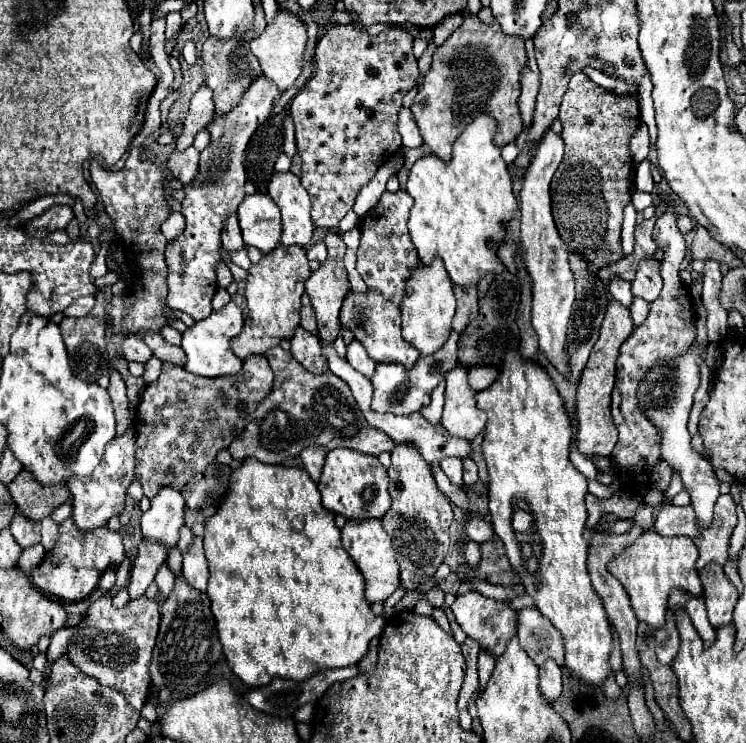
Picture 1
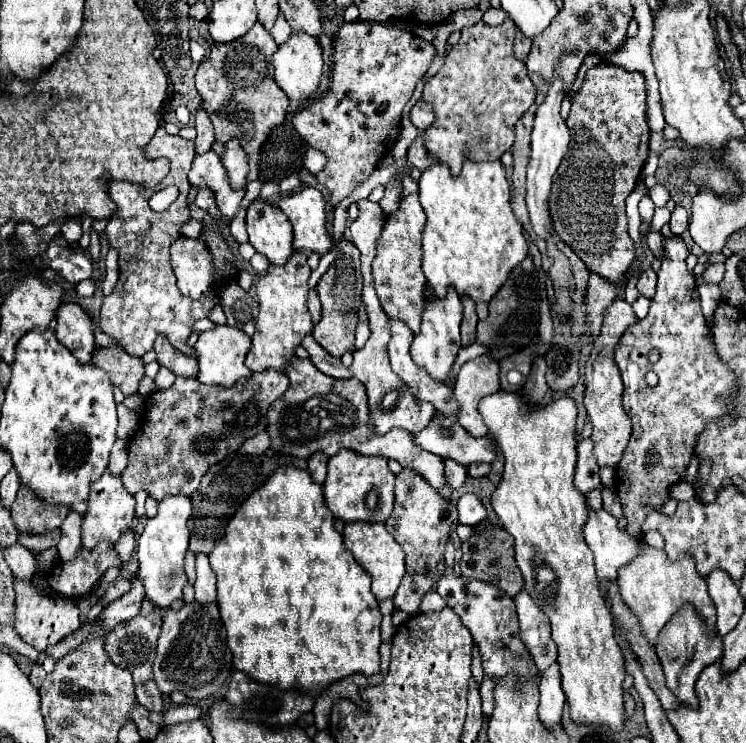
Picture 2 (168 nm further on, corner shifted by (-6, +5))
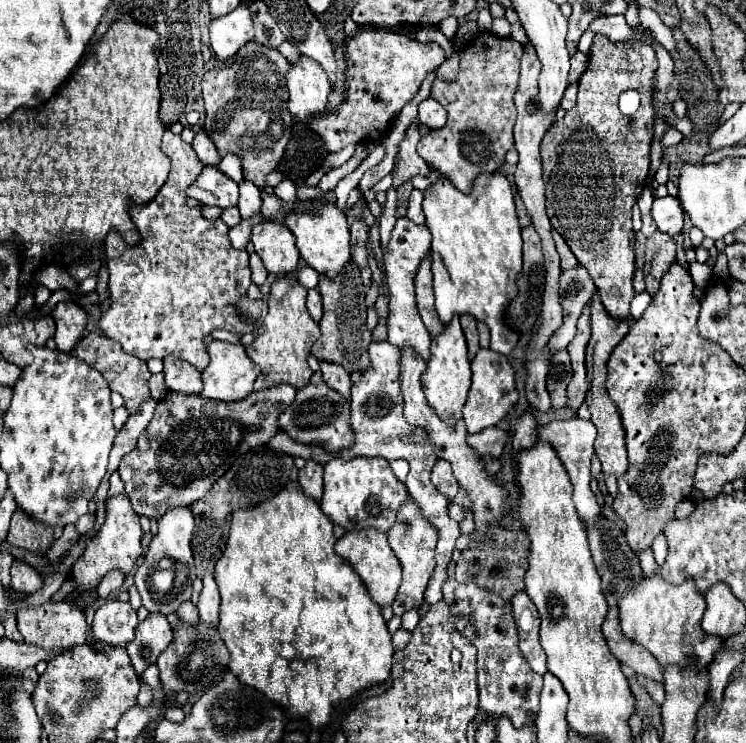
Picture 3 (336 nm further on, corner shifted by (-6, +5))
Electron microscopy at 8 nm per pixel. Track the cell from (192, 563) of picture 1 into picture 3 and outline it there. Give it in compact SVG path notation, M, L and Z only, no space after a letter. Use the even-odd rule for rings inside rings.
M206 573L204 577L204 589L200 595L200 603L198 603L198 611L200 611L200 619L210 625L216 627L218 625L218 607L220 607L220 593L216 587L216 581L210 573Z

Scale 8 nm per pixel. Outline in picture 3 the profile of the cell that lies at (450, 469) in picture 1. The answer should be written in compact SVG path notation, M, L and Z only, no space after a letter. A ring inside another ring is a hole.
M436 461L434 465L434 471L432 471L432 485L442 493L446 495L448 499L454 499L456 493L458 493L458 483L452 475L452 469L450 469L450 463L446 461Z

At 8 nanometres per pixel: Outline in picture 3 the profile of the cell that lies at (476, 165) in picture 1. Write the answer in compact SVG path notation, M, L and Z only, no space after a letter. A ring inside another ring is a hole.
M480 175L474 183L474 191L470 195L460 193L446 177L440 177L434 185L424 191L424 215L426 227L432 235L431 271L433 274L433 291L436 293L436 313L444 325L454 315L472 315L476 321L484 321L490 329L490 349L502 355L508 355L516 343L518 333L510 331L504 323L504 315L508 303L518 295L516 281L522 271L522 237L520 223L516 217L514 195L508 179L504 175Z

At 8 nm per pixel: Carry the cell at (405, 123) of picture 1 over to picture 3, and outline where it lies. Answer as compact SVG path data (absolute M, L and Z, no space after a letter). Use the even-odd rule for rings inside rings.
M432 97L424 99L420 103L420 107L418 107L418 119L420 119L420 123L424 123L430 129L442 127L446 123L446 117L448 117L446 109L436 99L432 99Z

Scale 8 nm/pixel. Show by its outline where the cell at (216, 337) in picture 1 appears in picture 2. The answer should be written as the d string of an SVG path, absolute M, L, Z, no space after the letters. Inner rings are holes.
M214 325L214 329L200 333L194 349L196 349L196 359L200 363L198 379L206 385L224 385L230 387L242 377L250 377L250 369L244 365L244 357L250 349L250 337L232 325Z

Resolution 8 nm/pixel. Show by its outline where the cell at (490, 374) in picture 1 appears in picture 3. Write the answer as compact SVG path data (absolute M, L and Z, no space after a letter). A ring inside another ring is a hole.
M582 265L562 271L559 287L560 305L564 309L564 323L548 343L552 353L564 349L574 339L576 321L578 321L582 309L586 307L586 303L596 293L596 285L594 285L590 273Z

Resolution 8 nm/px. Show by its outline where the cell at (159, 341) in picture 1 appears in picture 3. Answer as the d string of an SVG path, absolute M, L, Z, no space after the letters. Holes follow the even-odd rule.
M176 357L164 359L164 379L170 391L178 391L182 395L198 395L202 391L200 371L194 371L190 363Z

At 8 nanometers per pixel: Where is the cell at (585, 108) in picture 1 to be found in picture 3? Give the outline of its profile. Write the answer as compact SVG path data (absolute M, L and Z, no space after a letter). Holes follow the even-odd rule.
M594 33L588 57L588 67L580 77L576 107L558 117L542 139L546 211L552 227L566 239L570 251L592 275L606 313L614 319L630 319L630 301L636 295L632 287L632 277L636 271L632 207L650 169L652 125L656 113L652 105L652 91L658 59L652 41L644 41L644 37L632 37L616 43L602 33ZM628 89L636 89L642 97L640 109L630 117L622 115L618 109L618 97Z

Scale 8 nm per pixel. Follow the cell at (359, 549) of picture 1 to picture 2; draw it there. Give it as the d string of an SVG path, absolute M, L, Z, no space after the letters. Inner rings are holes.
M352 521L344 527L344 543L352 551L354 559L368 571L372 577L372 593L378 601L392 599L396 589L404 577L404 551L396 543L396 539L388 533L384 523L366 523L366 521Z

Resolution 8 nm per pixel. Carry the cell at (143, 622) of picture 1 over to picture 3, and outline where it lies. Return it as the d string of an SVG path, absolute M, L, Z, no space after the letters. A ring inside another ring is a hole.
M150 613L136 627L134 641L126 645L134 671L138 675L144 673L146 667L158 659L158 655L170 645L172 639L174 639L174 633L172 633L172 627L170 627L166 615Z

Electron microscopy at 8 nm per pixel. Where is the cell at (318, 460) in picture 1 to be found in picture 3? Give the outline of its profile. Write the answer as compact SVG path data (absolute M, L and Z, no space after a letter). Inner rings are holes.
M312 459L306 461L306 467L300 469L300 473L298 473L298 483L300 483L304 495L318 503L322 499L322 473L324 473L324 467Z

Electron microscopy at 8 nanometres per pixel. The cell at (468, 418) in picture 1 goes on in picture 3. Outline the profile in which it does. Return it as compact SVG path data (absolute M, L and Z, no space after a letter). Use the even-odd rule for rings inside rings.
M480 349L472 359L472 387L468 393L468 401L464 405L464 421L468 433L474 435L486 427L494 427L500 419L504 419L510 409L518 401L518 391L514 385L514 369L508 363L506 355L500 355L492 349Z

